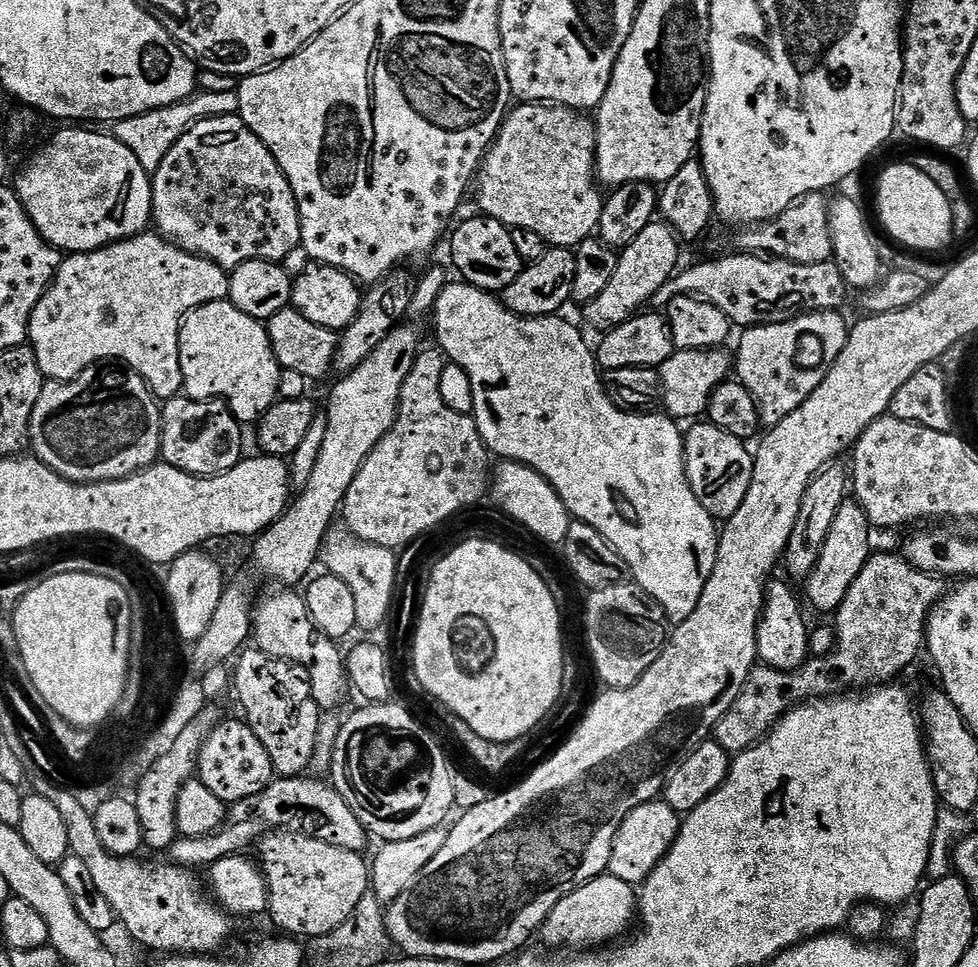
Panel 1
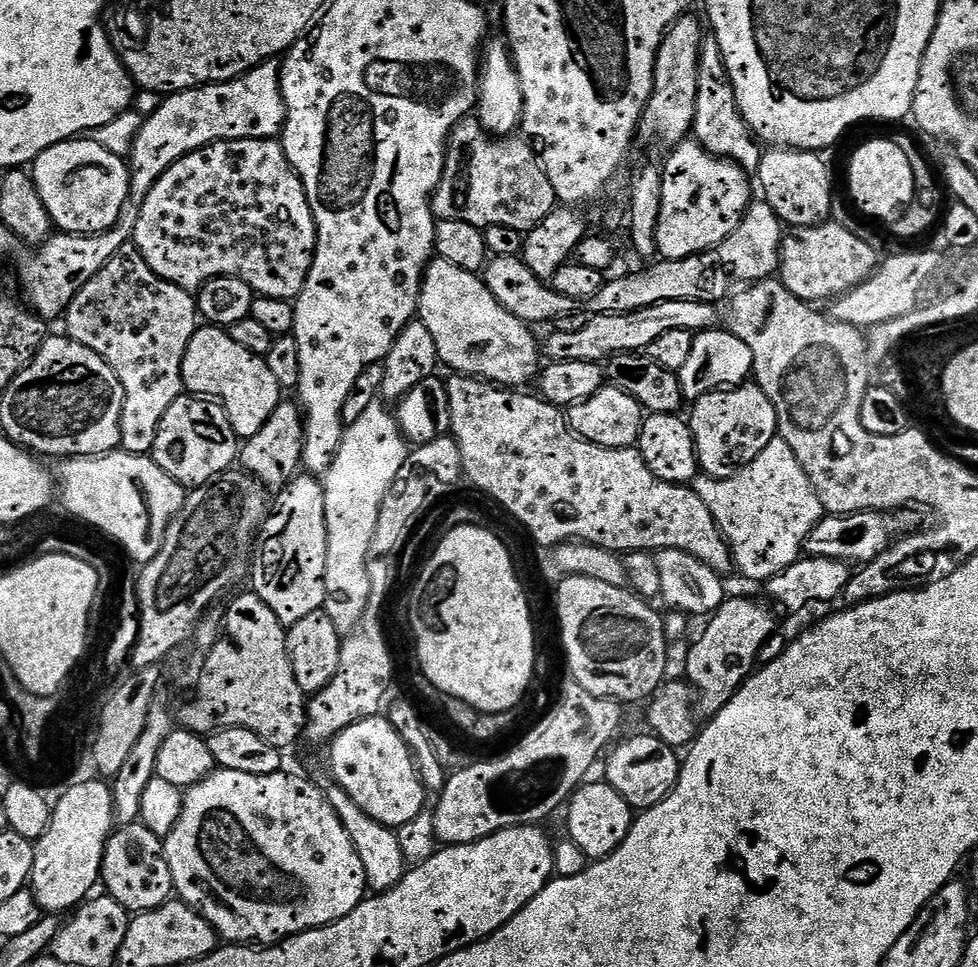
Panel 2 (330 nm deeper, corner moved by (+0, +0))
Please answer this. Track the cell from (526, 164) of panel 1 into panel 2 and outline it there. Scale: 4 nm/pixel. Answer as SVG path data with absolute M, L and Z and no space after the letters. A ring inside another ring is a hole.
M472 114L456 123L448 136L448 153L444 159L442 178L431 195L432 215L437 221L470 222L470 226L481 230L490 226L510 226L510 230L526 234L553 212L558 204L554 186L550 186L550 178L546 178L546 170L535 147L527 139L516 139L515 135L490 138L489 132Z

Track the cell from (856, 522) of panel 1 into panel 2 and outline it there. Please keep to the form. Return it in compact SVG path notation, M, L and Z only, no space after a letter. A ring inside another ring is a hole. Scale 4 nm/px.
M744 596L725 599L711 613L708 622L704 633L693 642L688 652L683 673L687 683L694 689L694 707L700 718L718 715L722 706L730 702L732 695L757 667L762 642L766 642L766 638L770 638L778 628L775 614L766 605L756 600L747 600Z

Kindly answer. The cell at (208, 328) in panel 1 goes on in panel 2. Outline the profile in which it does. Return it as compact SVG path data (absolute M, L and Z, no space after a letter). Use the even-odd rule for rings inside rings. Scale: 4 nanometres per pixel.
M219 326L197 327L182 362L182 374L189 393L211 398L224 407L230 426L240 438L258 434L258 430L266 426L266 418L270 418L282 402L278 378L274 378L267 359L238 346L238 342L234 342L234 338L230 338L227 331Z

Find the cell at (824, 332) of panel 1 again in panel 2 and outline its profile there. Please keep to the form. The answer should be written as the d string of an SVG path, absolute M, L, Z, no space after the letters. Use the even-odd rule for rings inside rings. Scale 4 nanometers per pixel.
M748 382L739 388L725 388L723 392L711 392L700 396L691 405L690 427L692 436L696 439L696 453L700 458L703 471L713 480L730 478L739 468L745 468L750 462L770 446L772 440L777 439L778 425L776 422L776 408L763 390L757 388L755 383Z

